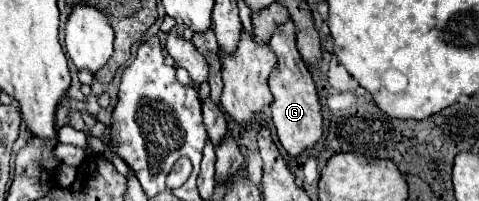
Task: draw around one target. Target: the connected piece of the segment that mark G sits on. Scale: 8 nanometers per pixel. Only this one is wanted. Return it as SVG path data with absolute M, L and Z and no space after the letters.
M288 20L280 28L276 28L276 32L272 34L272 38L268 42L268 46L276 52L276 58L278 58L278 66L274 68L270 82L268 82L272 98L274 98L270 104L272 122L274 122L280 144L292 158L296 158L304 150L312 148L316 144L316 140L320 140L320 136L322 136L320 100L318 100L318 94L314 88L314 80L296 50L296 34L294 32L296 32L296 28Z

